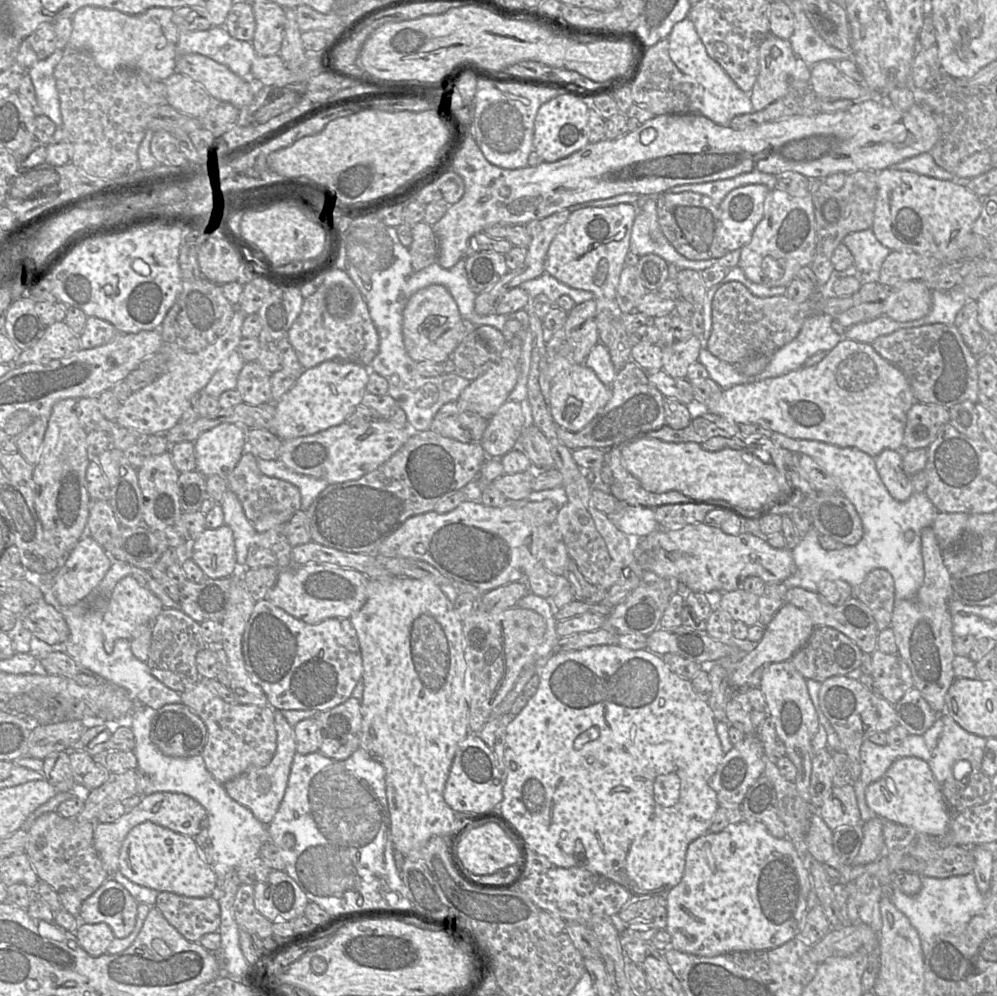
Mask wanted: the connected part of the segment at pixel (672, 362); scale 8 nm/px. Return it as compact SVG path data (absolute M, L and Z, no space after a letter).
M695 335L688 340L663 346L662 370L673 378L686 379L688 367L698 361L702 348L701 340Z

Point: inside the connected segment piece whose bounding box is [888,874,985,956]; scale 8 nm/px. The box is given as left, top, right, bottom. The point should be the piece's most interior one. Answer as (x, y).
(943, 905)

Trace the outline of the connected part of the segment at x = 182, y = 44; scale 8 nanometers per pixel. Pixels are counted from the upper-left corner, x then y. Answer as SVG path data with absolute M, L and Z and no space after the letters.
M223 26L206 31L179 29L177 54L206 56L244 79L251 79L251 65L257 56L251 42L233 38Z

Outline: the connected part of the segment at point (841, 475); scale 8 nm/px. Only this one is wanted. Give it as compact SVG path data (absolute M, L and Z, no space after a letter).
M773 432L772 442L795 454L805 454L812 457L837 483L838 491L842 493L855 507L863 525L863 536L854 546L845 546L836 550L825 550L819 543L819 532L811 528L802 538L799 544L791 550L795 573L784 580L788 589L803 588L810 592L817 592L818 585L822 580L843 580L856 587L863 582L866 575L874 569L885 569L893 577L895 588L895 601L914 599L924 580L924 566L921 554L921 531L932 526L938 510L929 498L922 498L917 493L912 494L908 500L900 502L895 500L887 490L875 465L875 457L857 448L838 447L822 441L793 439L783 434Z

